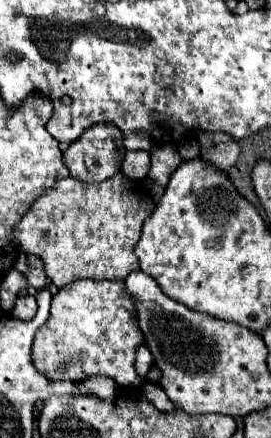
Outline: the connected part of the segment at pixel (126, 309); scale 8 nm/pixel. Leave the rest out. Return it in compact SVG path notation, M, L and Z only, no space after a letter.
M73 281L53 295L51 317L35 333L31 359L35 369L51 381L83 381L93 375L105 375L115 379L119 387L141 387L145 381L135 373L135 353L141 343L143 333L137 325L135 303L127 293L125 281Z

